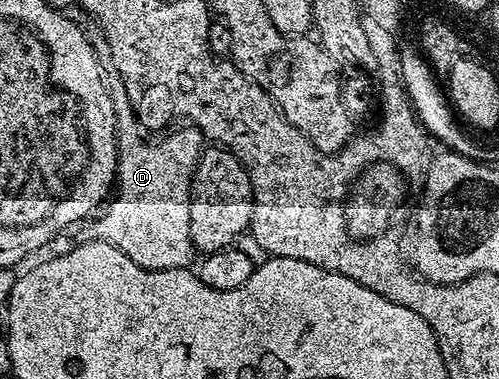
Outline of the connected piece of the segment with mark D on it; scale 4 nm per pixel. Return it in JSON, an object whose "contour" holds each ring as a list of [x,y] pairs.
{"contour":[[[114,80],[114,83],[112,84],[109,83],[108,93],[110,96],[110,105],[112,107],[112,121],[114,123],[114,140],[118,144],[118,169],[116,171],[116,193],[113,195],[113,198],[115,197],[114,203],[112,203],[110,207],[108,207],[109,205],[105,207],[105,210],[107,209],[106,215],[103,216],[102,223],[100,223],[98,226],[99,232],[102,233],[99,235],[101,235],[101,237],[105,239],[105,241],[111,242],[116,248],[120,248],[120,252],[124,252],[124,256],[128,256],[128,260],[132,260],[140,268],[144,268],[145,270],[180,270],[180,269],[183,269],[183,267],[185,267],[187,263],[186,263],[185,256],[182,254],[186,254],[188,252],[191,253],[191,250],[192,250],[192,247],[190,245],[190,187],[192,185],[192,179],[194,178],[194,168],[195,166],[198,165],[199,153],[203,149],[203,146],[204,146],[204,139],[202,135],[198,133],[197,129],[195,129],[195,127],[189,124],[183,125],[184,127],[183,130],[171,129],[169,132],[151,132],[147,130],[146,127],[142,125],[138,115],[135,114],[134,109],[130,107],[130,101],[128,100],[128,96],[126,95],[126,89],[124,88],[124,84],[122,83],[121,80]]]}

